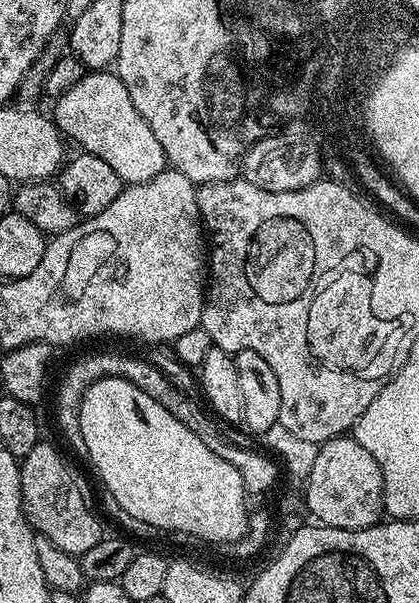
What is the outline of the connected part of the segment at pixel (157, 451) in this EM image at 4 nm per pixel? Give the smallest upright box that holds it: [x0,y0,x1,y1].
[79,376,249,544]

